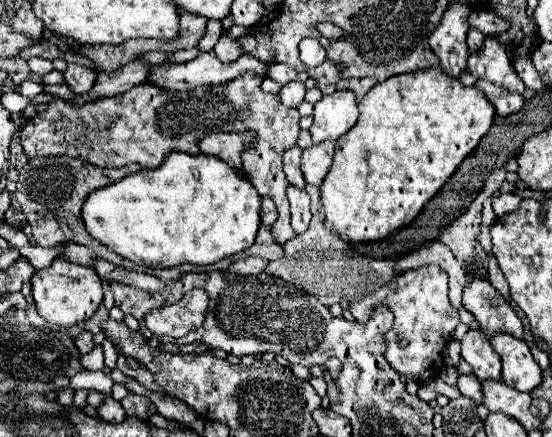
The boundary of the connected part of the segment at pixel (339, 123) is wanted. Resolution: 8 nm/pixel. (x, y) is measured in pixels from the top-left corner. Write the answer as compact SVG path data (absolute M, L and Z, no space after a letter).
M336 90L334 94L322 96L314 104L314 124L310 126L312 140L338 140L356 124L356 120L358 108L352 90Z

